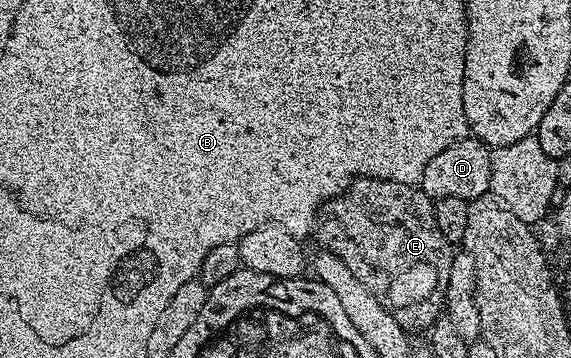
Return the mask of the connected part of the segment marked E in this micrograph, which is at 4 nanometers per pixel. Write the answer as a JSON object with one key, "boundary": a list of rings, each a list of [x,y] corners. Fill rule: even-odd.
{"boundary":[[[370,176],[350,183],[349,190],[324,205],[315,225],[315,237],[326,252],[333,252],[349,267],[351,274],[383,302],[383,306],[407,330],[429,330],[443,316],[448,279],[455,253],[454,245],[443,238],[435,222],[434,201],[412,183],[380,180]]]}

